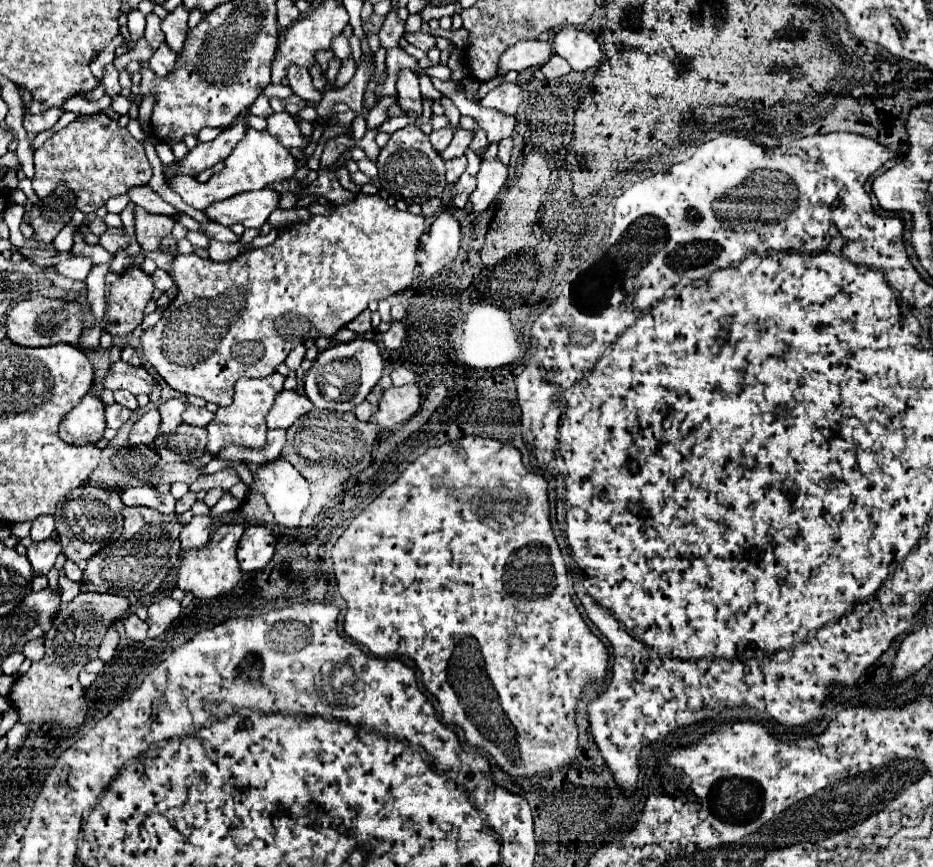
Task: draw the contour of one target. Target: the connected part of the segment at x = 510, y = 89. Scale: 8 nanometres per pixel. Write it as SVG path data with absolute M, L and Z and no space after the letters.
M501 84L497 86L495 90L491 90L483 100L479 100L481 106L485 108L493 108L493 110L499 110L499 112L505 112L505 114L517 114L517 108L523 100L523 92L517 84Z

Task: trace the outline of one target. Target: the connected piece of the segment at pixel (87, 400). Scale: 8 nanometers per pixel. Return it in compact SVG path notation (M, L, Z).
M87 394L59 424L59 436L67 444L85 446L101 440L105 432L105 406L93 394Z

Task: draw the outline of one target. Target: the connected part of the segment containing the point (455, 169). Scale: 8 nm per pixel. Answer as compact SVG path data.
M456 158L451 160L451 162L445 162L445 166L447 166L447 182L455 184L459 180L459 176L465 172L467 160L465 158Z

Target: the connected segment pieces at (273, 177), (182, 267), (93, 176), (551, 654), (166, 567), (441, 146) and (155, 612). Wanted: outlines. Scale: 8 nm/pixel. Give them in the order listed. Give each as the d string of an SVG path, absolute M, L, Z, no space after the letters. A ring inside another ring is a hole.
M251 128L247 130L245 138L235 146L235 150L229 154L229 158L225 160L225 168L221 172L213 174L207 182L199 182L193 176L173 176L173 180L169 180L169 188L177 192L185 204L197 210L205 210L209 208L209 204L227 200L229 196L237 196L247 190L261 190L273 182L289 180L295 176L295 172L297 160L293 158L289 148L285 148L279 140L273 140L269 132L259 132Z
M359 194L355 202L345 204L345 206L337 206L333 216L311 216L309 222L303 224L295 224L289 228L283 228L279 232L279 238L265 246L265 248L257 248L257 250L249 250L245 254L241 254L235 260L229 262L213 262L213 260L201 260L197 254L187 254L187 256L177 256L169 262L169 276L173 278L175 286L177 286L177 294L171 300L171 304L163 310L161 320L143 332L141 336L141 352L145 362L177 392L183 394L193 394L193 396L201 396L207 402L213 402L217 406L229 406L233 400L233 386L237 380L241 378L265 378L269 374L273 374L277 370L277 366L287 358L287 354L303 344L309 338L319 338L319 336L331 336L335 334L339 328L343 328L347 322L351 322L355 316L359 316L367 304L371 300L381 300L387 298L399 290L405 290L413 284L415 280L415 252L419 246L419 236L425 232L425 218L423 216L415 216L409 210L397 210L395 206L389 206L379 194Z
M105 114L79 116L35 150L33 190L37 196L45 198L55 190L57 182L67 182L79 194L79 210L85 214L105 206L111 196L125 194L131 186L147 184L149 178L151 164L145 148L127 132L127 128L119 128L117 120Z
M465 436L459 442L429 448L415 462L411 462L381 496L377 496L359 516L353 518L349 528L333 546L335 580L339 594L347 602L345 634L355 642L361 642L379 658L395 654L411 658L423 672L425 688L437 696L443 710L443 720L459 726L465 732L467 744L491 756L509 778L549 776L555 770L569 768L569 764L577 760L579 730L575 724L575 706L587 688L601 688L609 666L607 646L589 630L571 600L567 566L551 528L547 486L549 482L543 476L525 472L521 452L513 444L499 442L495 438Z
M133 506L125 508L125 528L117 542L107 544L101 552L97 552L83 572L81 592L105 592L119 594L125 598L145 598L161 588L165 578L179 568L181 548L179 548L179 530L177 514L159 514L151 508Z
M449 124L449 126L441 128L441 130L433 130L433 132L431 132L431 136L429 136L429 138L431 138L433 148L435 148L437 152L445 150L445 148L449 146L451 138L453 138L453 132L455 132L455 126L453 126L453 124Z
M163 598L155 604L151 604L149 616L147 616L147 624L149 624L147 636L149 638L161 636L171 626L171 622L179 616L179 612L181 612L181 604L173 598Z

